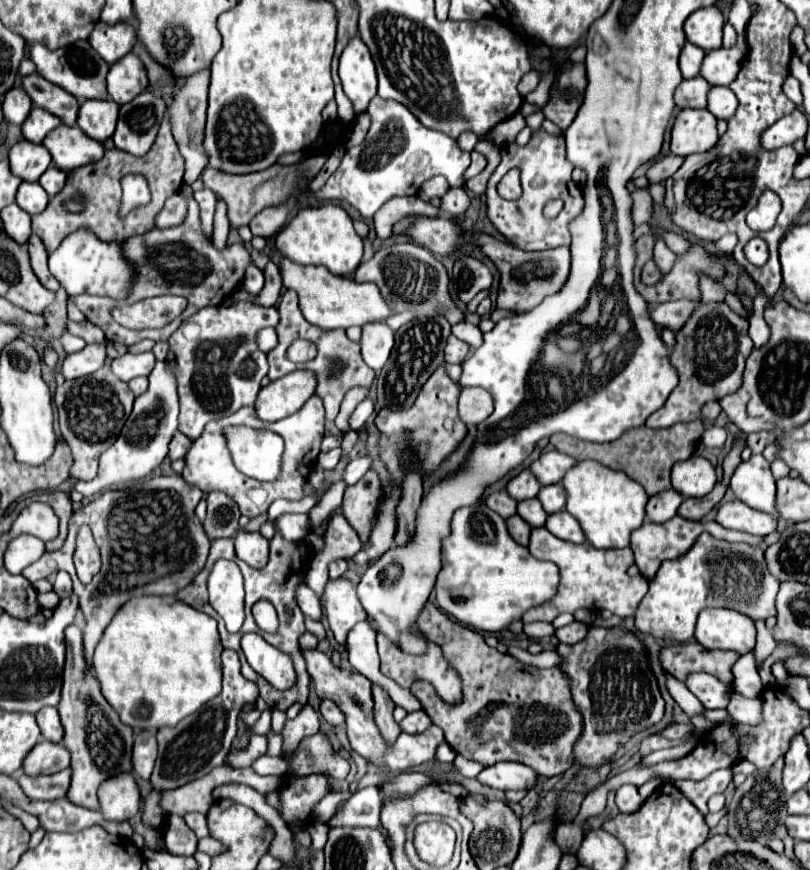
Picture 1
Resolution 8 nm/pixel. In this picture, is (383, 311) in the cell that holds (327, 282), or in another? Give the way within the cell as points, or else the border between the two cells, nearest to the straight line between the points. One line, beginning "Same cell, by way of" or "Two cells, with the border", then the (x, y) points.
Same cell, by way of (355, 303)

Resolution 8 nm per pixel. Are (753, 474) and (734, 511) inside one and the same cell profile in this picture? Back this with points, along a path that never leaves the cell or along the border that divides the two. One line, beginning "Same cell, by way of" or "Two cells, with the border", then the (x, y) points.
Two cells, with the border (736, 499), (741, 500), (750, 508), (754, 508), (754, 510), (770, 514), (770, 516), (779, 521)

